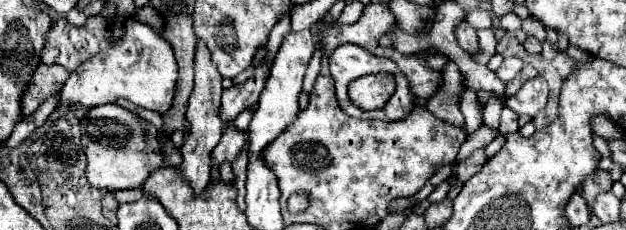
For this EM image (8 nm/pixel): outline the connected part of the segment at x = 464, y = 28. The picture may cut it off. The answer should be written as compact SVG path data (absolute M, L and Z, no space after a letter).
M465 20L457 26L455 34L457 34L457 42L461 44L463 50L467 50L467 52L475 50L475 30Z

